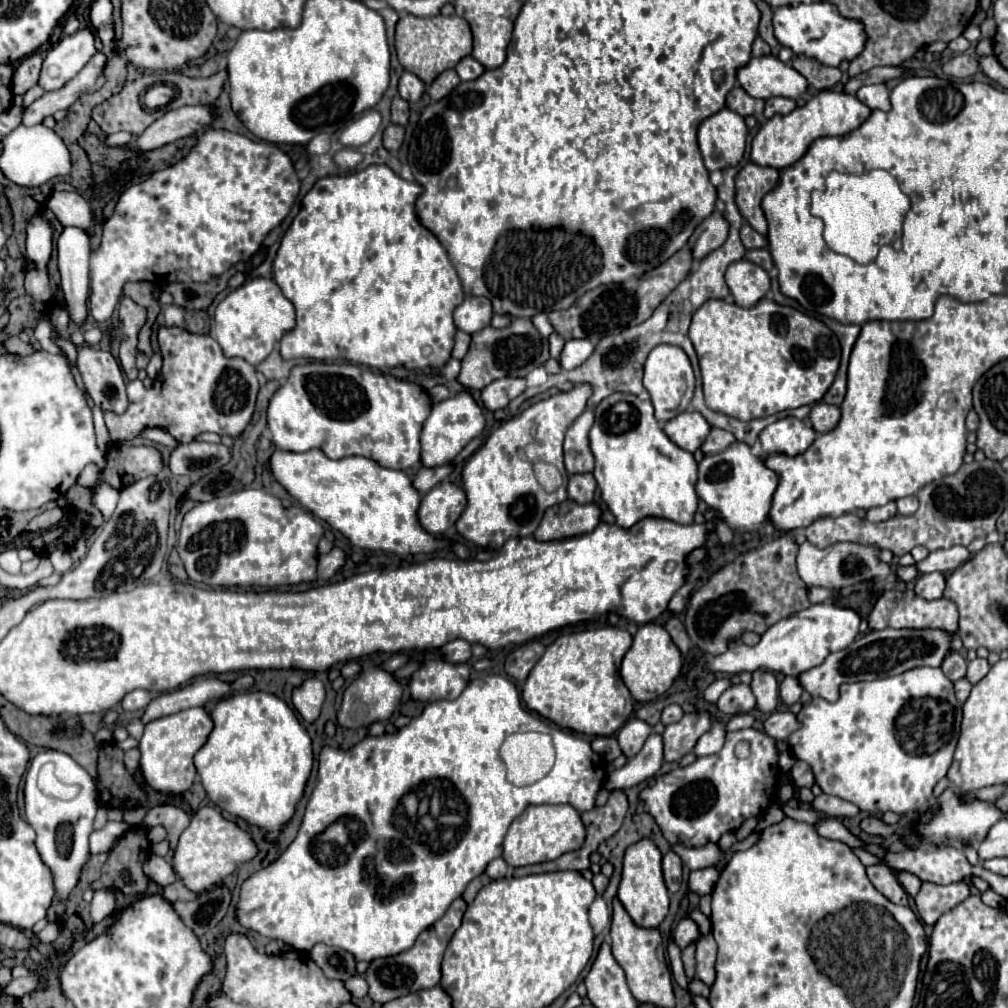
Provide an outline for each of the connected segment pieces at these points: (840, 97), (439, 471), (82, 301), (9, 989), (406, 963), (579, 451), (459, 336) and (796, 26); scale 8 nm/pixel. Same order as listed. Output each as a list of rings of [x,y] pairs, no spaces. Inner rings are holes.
[[[822,90],[814,98],[810,98],[804,106],[798,106],[790,114],[774,114],[770,120],[766,120],[758,134],[752,140],[752,150],[750,150],[750,160],[758,166],[770,166],[776,170],[782,170],[790,166],[792,162],[798,162],[804,156],[804,150],[822,136],[844,136],[856,126],[860,126],[872,110],[864,106],[854,94],[844,94],[844,92],[828,92]]]
[[[444,464],[442,468],[420,468],[412,480],[414,488],[420,494],[426,494],[428,490],[432,490],[436,484],[440,484],[444,478],[448,478],[448,474],[452,472],[452,464]]]
[[[68,226],[58,236],[56,246],[58,246],[60,288],[66,300],[70,320],[80,328],[88,318],[90,240],[86,230]]]
[[[28,974],[26,978],[12,978],[10,984],[4,988],[4,992],[14,996],[14,998],[22,998],[24,994],[30,994],[36,988],[38,988],[38,976]]]
[[[456,898],[450,908],[446,910],[446,914],[430,928],[426,928],[416,944],[406,950],[406,952],[400,952],[396,956],[388,956],[388,958],[376,958],[370,962],[364,978],[368,982],[368,996],[374,1000],[374,1002],[390,1002],[394,998],[400,998],[404,994],[410,994],[410,992],[416,992],[416,990],[422,990],[422,988],[432,988],[440,982],[440,962],[442,962],[442,954],[452,938],[452,934],[456,932],[456,928],[460,926],[462,922],[462,916],[466,912],[466,902],[462,898]]]
[[[586,410],[566,432],[564,440],[564,464],[568,476],[586,474],[594,470],[594,456],[588,446],[588,432],[592,428],[594,414]]]
[[[456,332],[456,336],[454,336],[454,348],[452,348],[452,358],[456,358],[456,360],[464,358],[464,354],[468,352],[468,342],[470,342],[468,334]]]
[[[828,2],[776,8],[772,24],[774,24],[774,36],[782,46],[792,48],[794,54],[816,58],[826,66],[840,66],[842,60],[854,60],[864,48],[864,30],[860,22],[840,16],[836,6]]]

